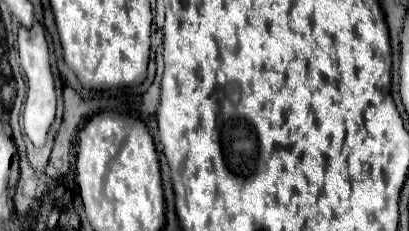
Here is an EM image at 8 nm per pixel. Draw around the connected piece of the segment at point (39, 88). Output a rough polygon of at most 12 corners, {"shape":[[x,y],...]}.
{"shape":[[21,26],[27,76],[23,128],[45,146],[55,120],[53,74],[43,26]]}

